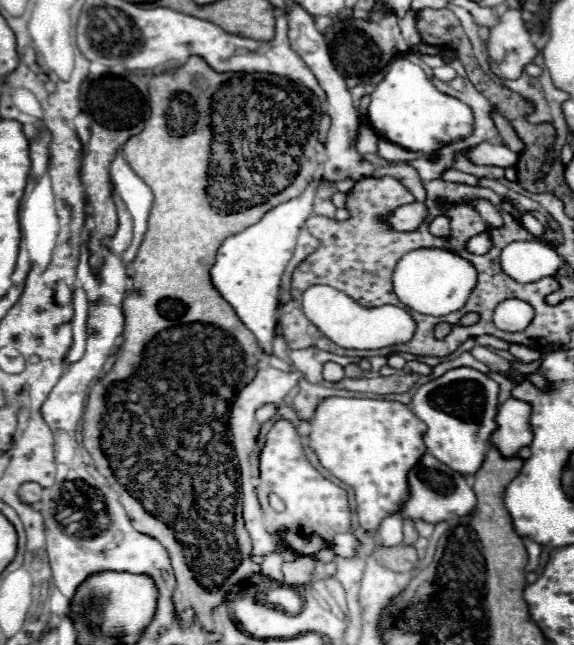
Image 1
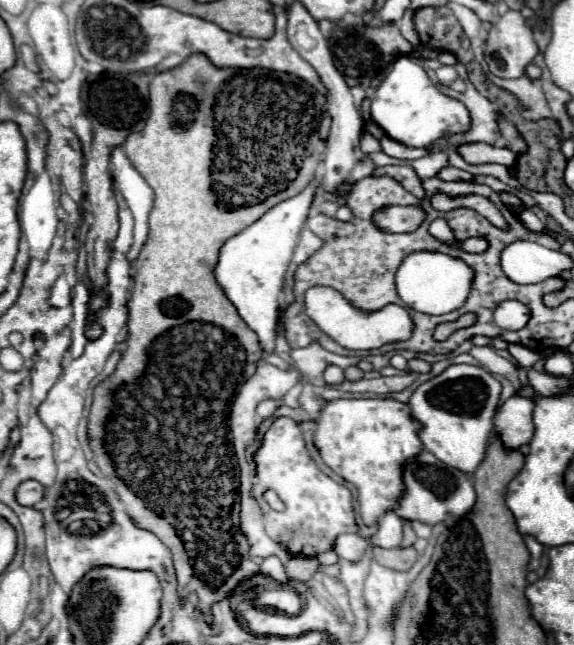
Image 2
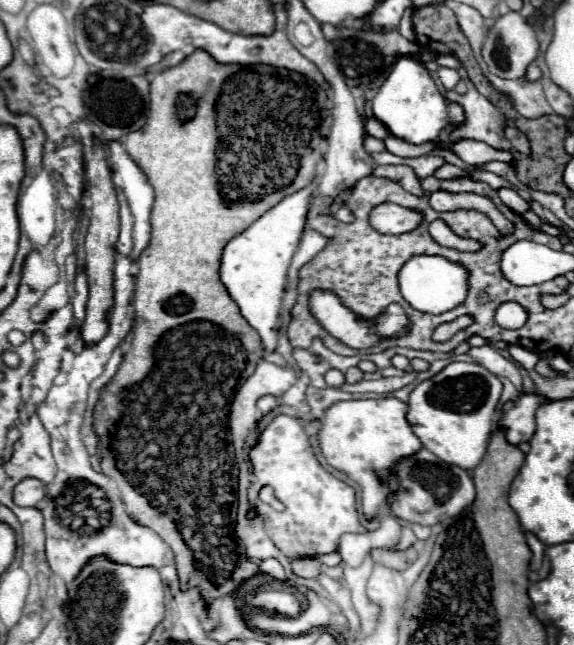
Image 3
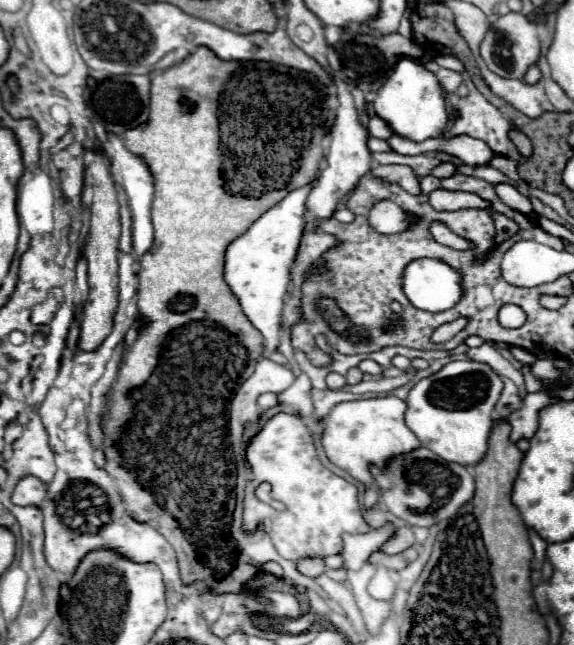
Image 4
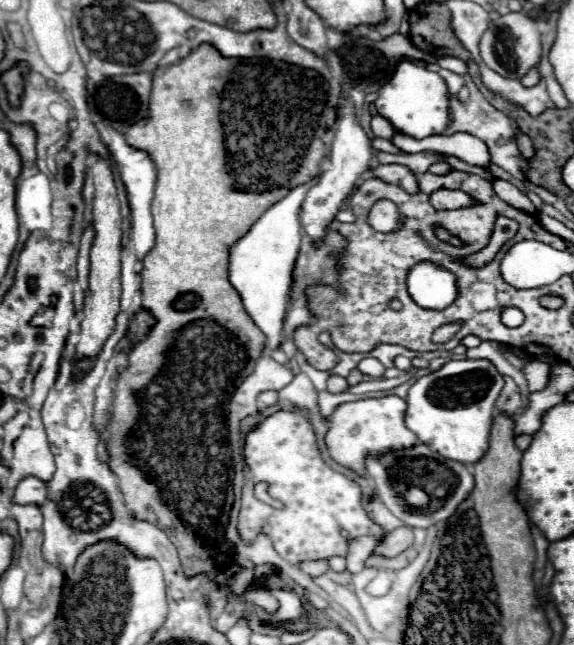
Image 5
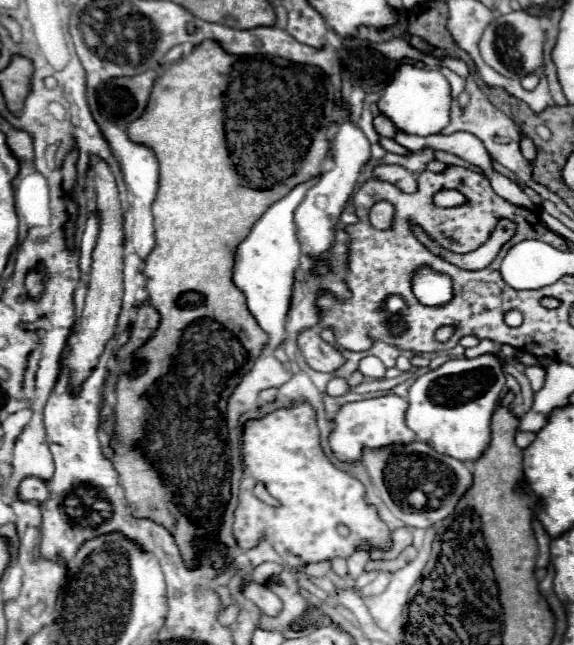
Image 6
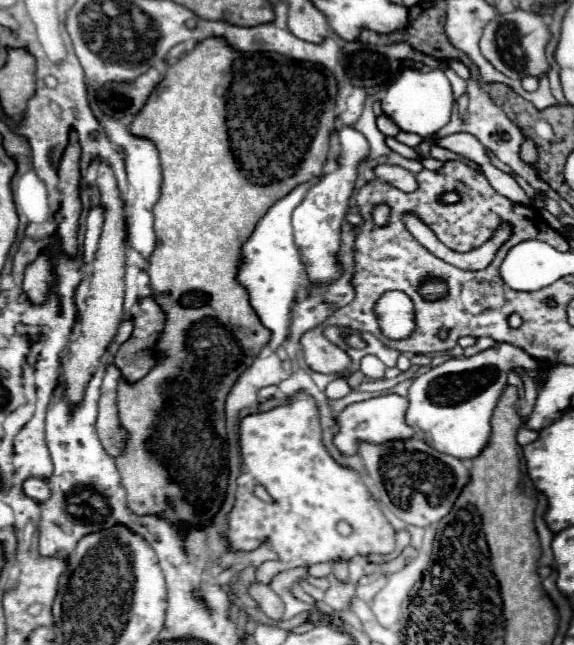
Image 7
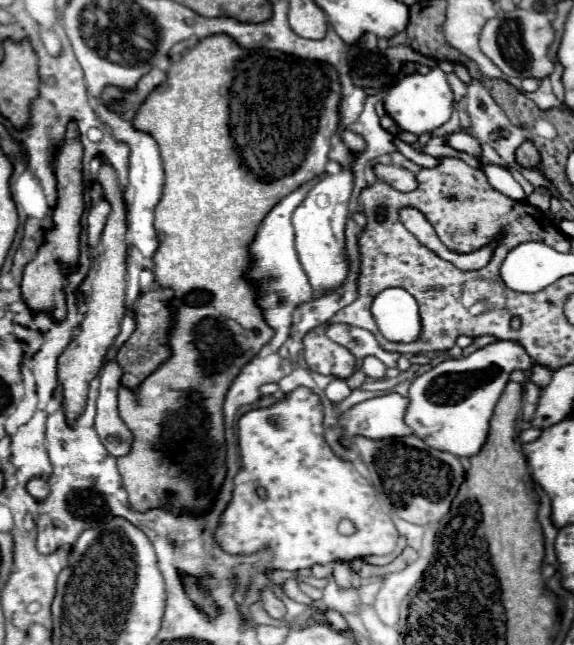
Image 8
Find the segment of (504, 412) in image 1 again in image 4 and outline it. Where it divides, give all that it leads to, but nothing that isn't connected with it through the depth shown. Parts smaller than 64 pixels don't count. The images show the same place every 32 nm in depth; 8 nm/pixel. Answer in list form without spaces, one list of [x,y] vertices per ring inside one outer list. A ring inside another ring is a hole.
[[[536,392],[536,394],[526,394],[522,398],[522,404],[520,408],[516,408],[508,418],[506,422],[512,426],[512,432],[510,432],[510,440],[512,442],[518,442],[522,438],[532,438],[536,428],[538,428],[538,412],[540,408],[548,406],[556,402],[556,398],[552,398],[548,392]]]

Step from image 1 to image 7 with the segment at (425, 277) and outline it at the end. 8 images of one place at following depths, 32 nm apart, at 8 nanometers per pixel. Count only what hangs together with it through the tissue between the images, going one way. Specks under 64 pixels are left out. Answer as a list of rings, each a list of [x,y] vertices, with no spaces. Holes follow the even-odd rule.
[[[430,278],[430,280],[426,280],[424,284],[420,284],[418,292],[420,292],[422,300],[436,302],[436,300],[442,300],[442,298],[448,296],[448,284],[446,284],[446,280]]]

